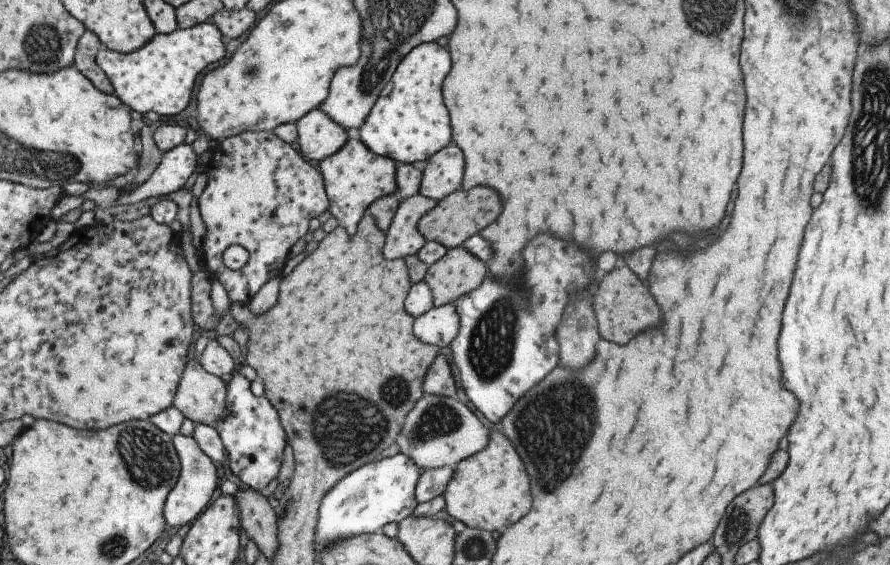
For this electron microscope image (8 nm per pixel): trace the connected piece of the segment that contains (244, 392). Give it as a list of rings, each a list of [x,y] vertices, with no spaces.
[[[235,372],[227,384],[227,414],[214,428],[227,450],[227,465],[232,472],[244,484],[261,493],[278,476],[284,446],[288,442],[278,410],[265,395],[255,396],[250,391],[250,383],[242,373]]]

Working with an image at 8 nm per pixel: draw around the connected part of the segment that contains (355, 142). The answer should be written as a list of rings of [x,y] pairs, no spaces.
[[[349,137],[338,152],[319,164],[329,198],[329,212],[351,237],[356,234],[367,208],[377,198],[396,193],[397,165],[391,158],[374,154],[358,137]]]

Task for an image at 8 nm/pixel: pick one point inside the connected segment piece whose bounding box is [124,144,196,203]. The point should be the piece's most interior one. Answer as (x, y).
(177, 164)

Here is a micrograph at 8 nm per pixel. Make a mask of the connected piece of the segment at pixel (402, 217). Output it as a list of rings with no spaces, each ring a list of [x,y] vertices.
[[[419,192],[411,197],[400,199],[392,222],[385,232],[384,258],[404,258],[416,255],[427,241],[420,234],[417,224],[429,210],[438,204]]]

